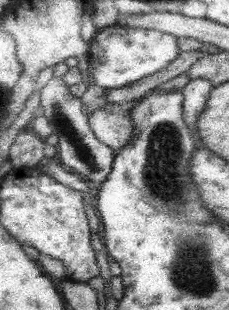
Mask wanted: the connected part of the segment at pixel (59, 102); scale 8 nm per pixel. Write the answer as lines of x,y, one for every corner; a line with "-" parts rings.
52,77
40,89
40,106
43,109
43,116
58,136
58,155
62,166
77,174
83,180
92,181
100,187
107,181
115,161
116,151
103,143
92,130
89,121
89,113
79,96
71,90
63,77

